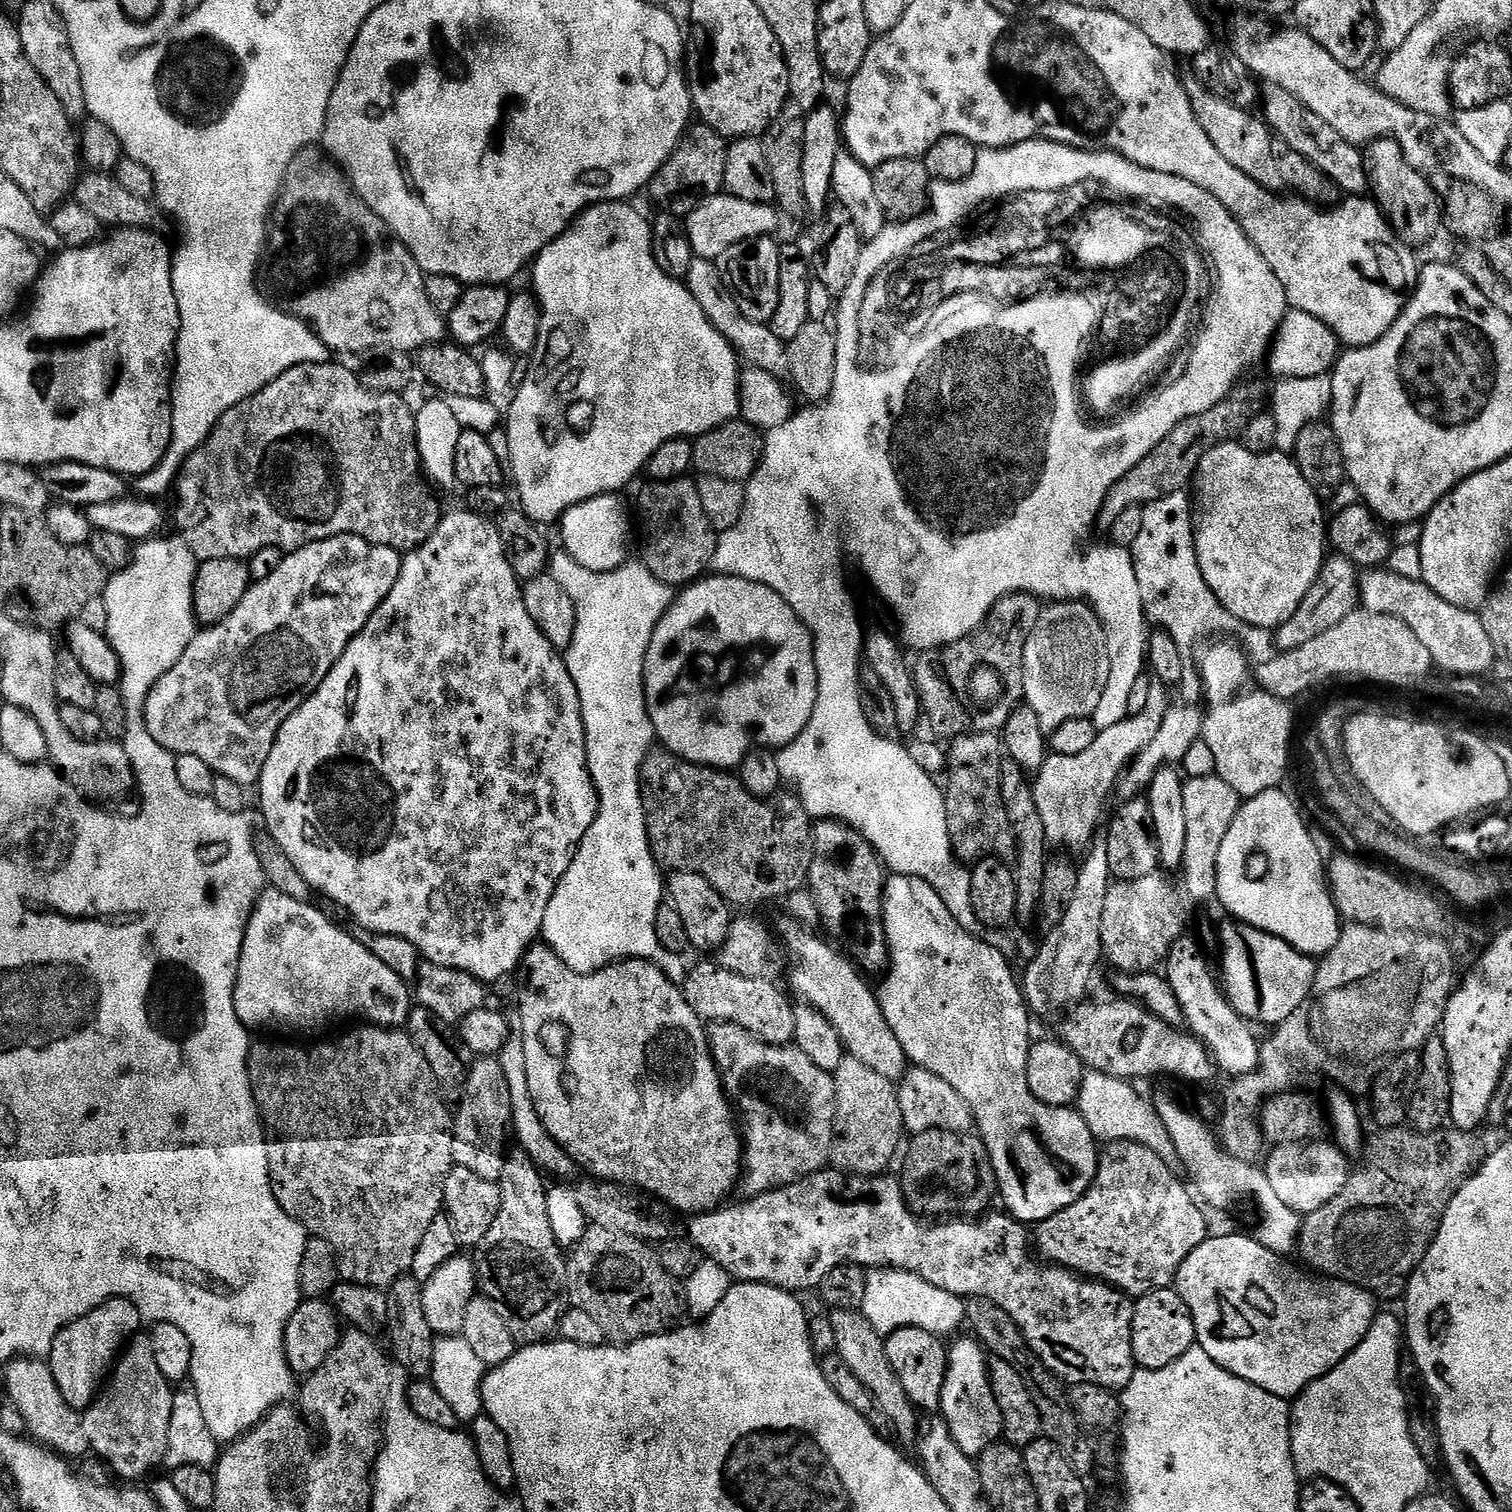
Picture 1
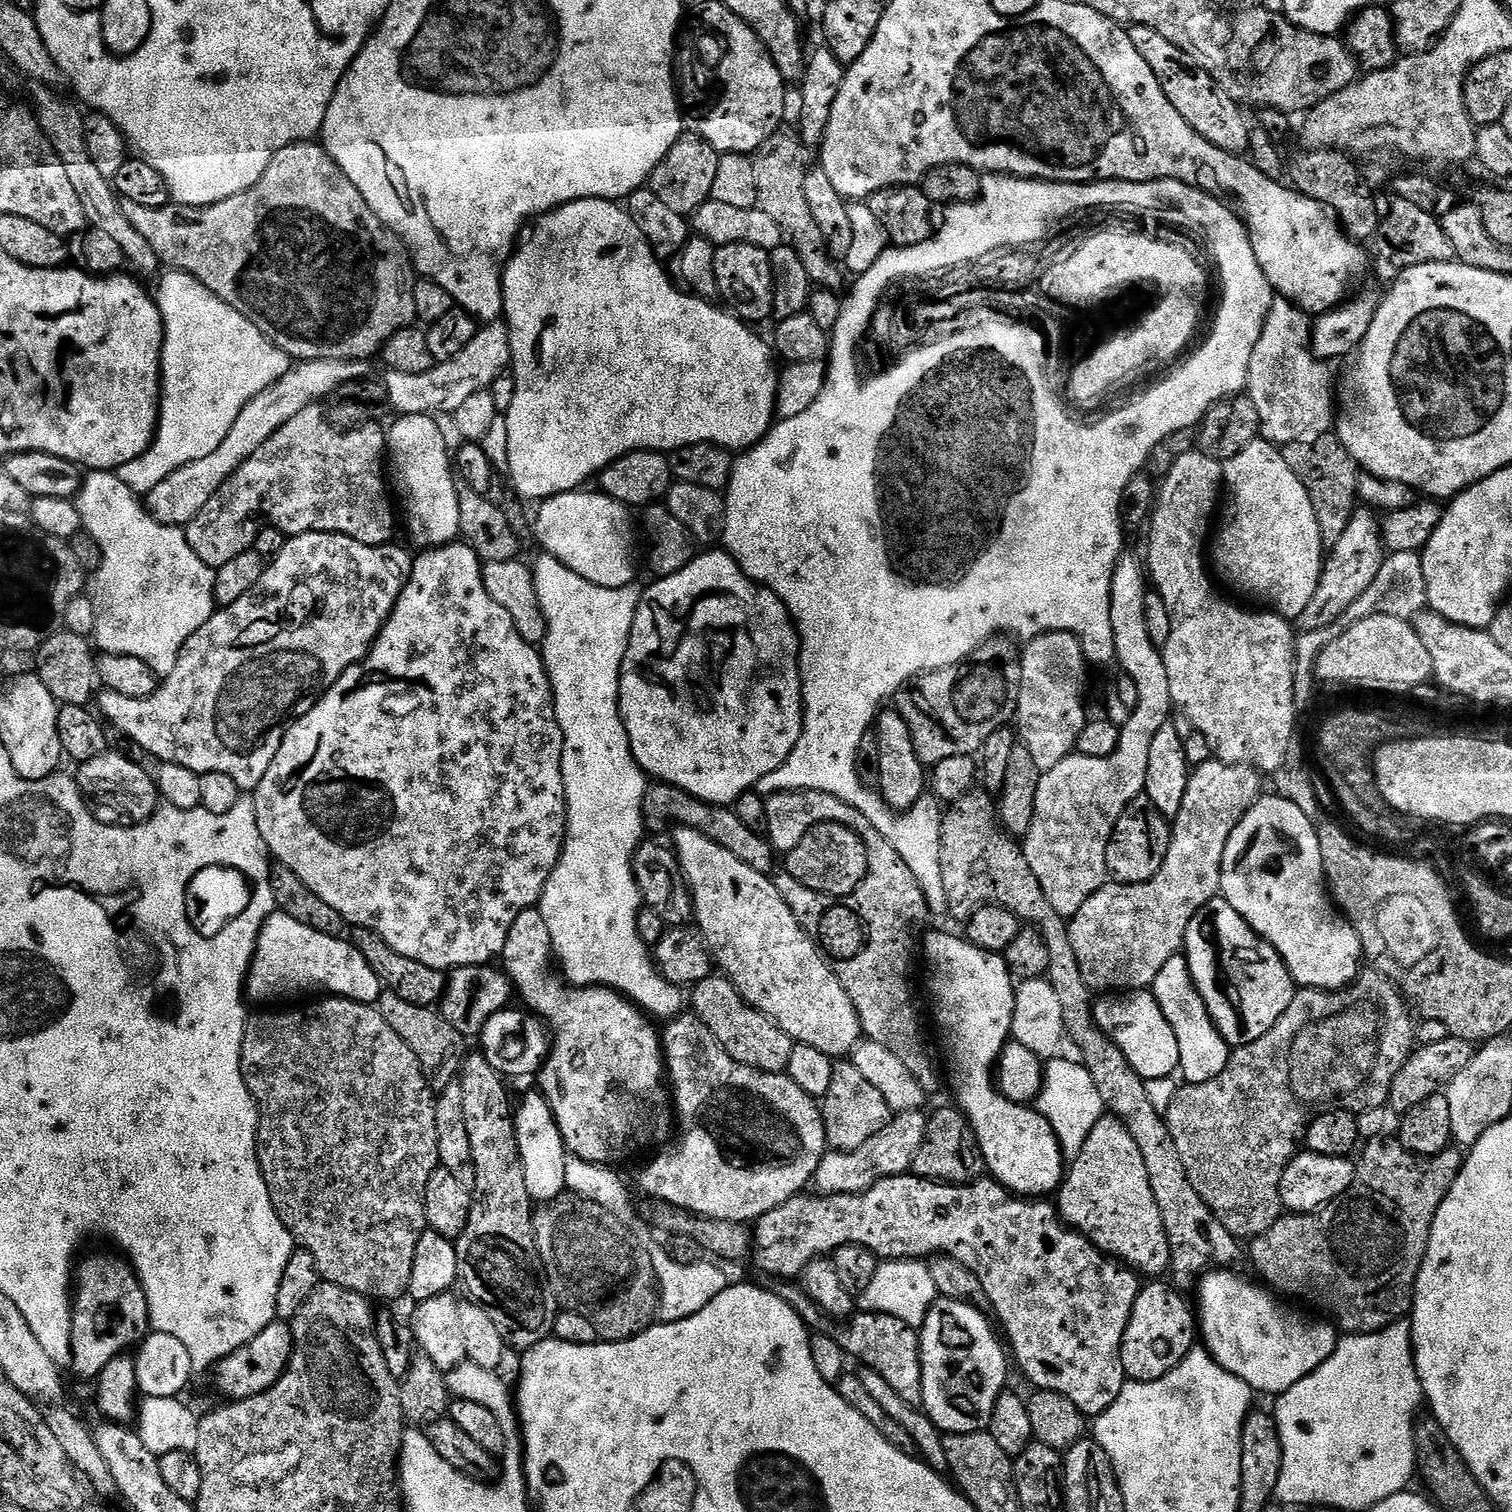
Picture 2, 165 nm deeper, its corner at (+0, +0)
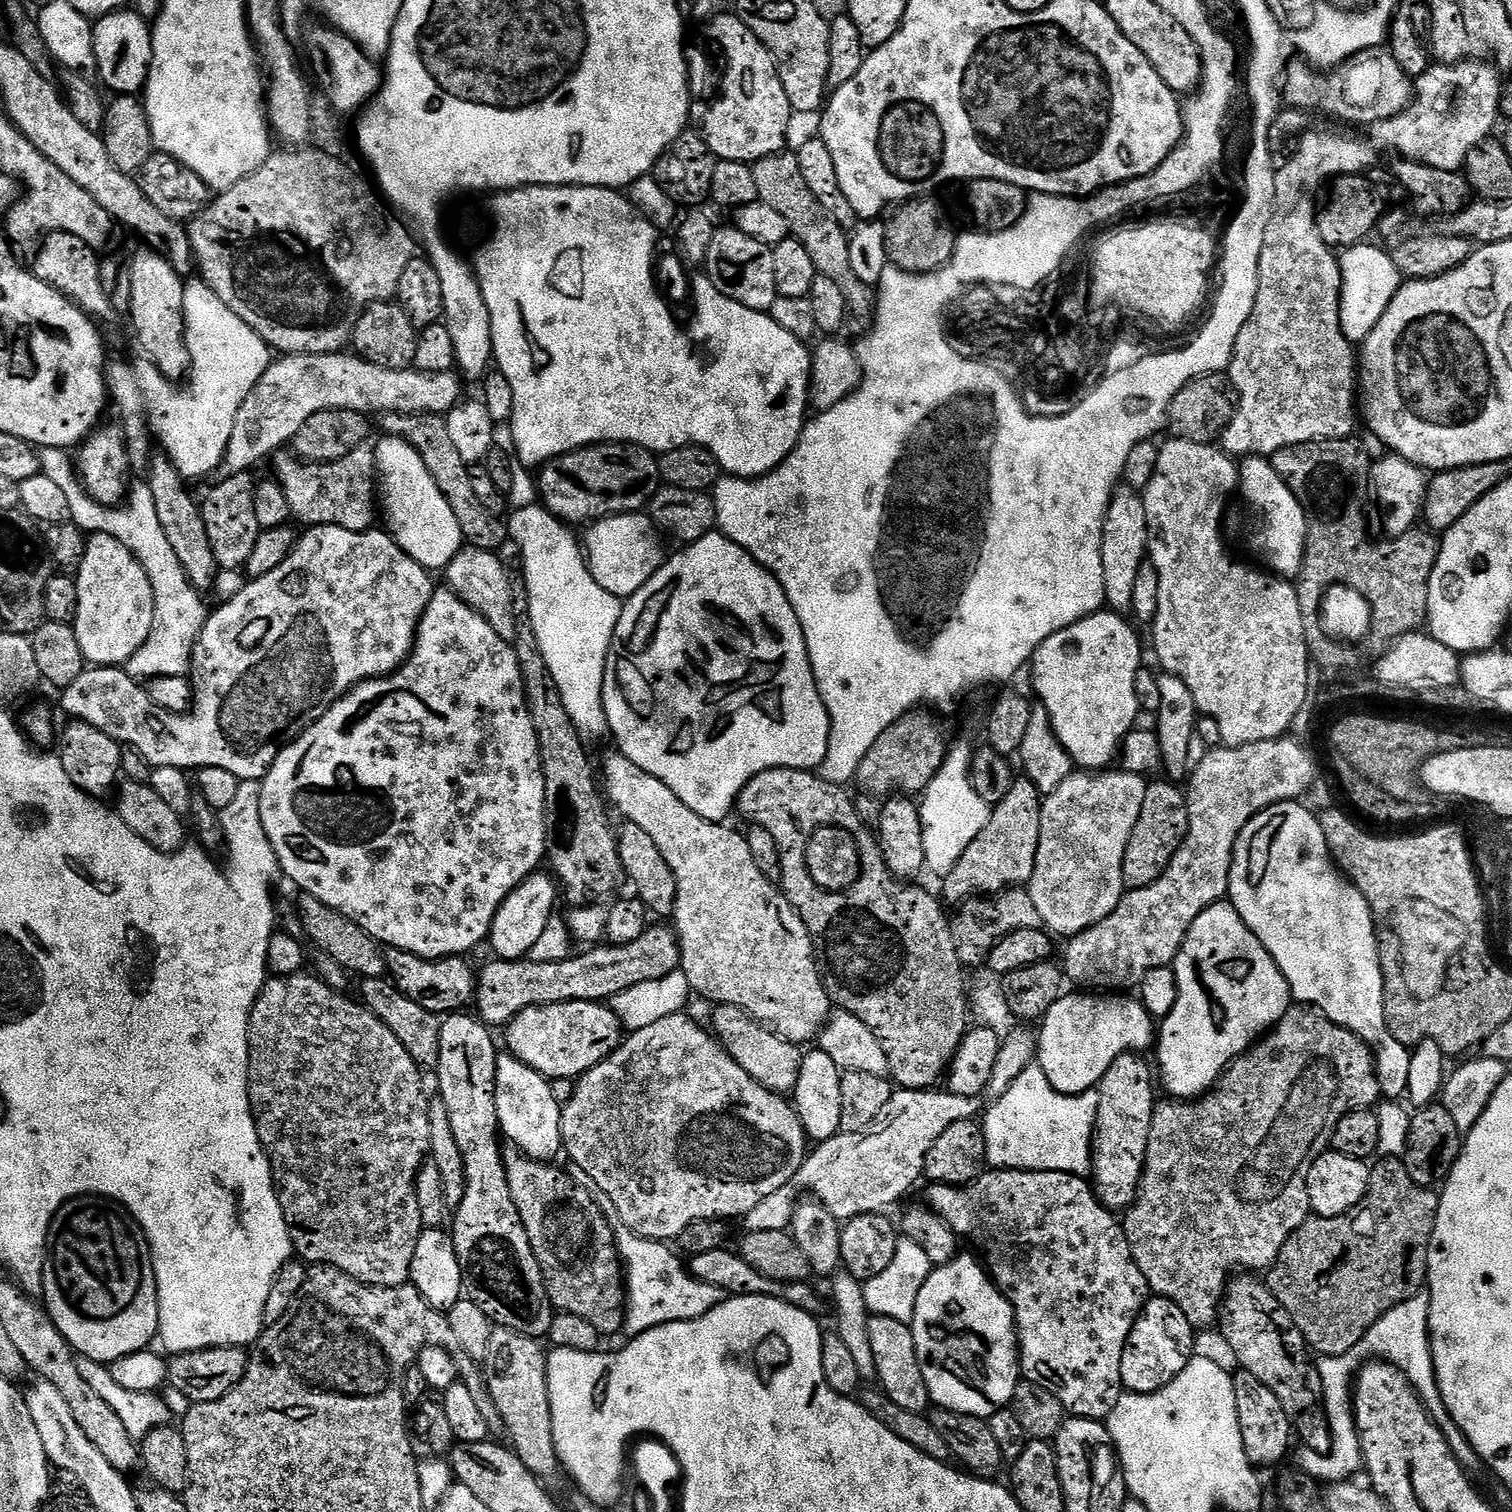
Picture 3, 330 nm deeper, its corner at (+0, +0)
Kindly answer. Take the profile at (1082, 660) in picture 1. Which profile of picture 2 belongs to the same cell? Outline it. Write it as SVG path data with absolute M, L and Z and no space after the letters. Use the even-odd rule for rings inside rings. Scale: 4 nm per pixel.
M1044 632L1025 644L1020 657L1022 686L1016 720L1028 731L1022 740L1034 754L1036 764L1047 770L1076 752L1076 743L1090 719L1084 709L1090 656L1084 641L1073 632Z

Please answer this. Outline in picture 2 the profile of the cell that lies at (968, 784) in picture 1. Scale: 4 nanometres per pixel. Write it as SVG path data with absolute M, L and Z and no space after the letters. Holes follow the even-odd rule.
M987 790L967 792L943 813L941 862L948 912L956 915L960 922L967 921L969 916L988 904L1000 904L1019 916L1021 921L1037 926L1046 938L1052 963L1050 979L1058 990L1058 998L1062 998L1062 1018L1067 1039L1076 1043L1081 1056L1079 1059L1094 1078L1105 1105L1127 1125L1130 1134L1134 1134L1162 1214L1168 1244L1172 1247L1171 1283L1182 1293L1195 1293L1205 1272L1213 1266L1235 1265L1232 1263L1240 1256L1241 1241L1226 1230L1224 1223L1194 1186L1182 1162L1182 1154L1178 1154L1178 1146L1174 1146L1165 1113L1150 1100L1145 1080L1140 1077L1138 1070L1134 1070L1134 1066L1130 1066L1115 1039L1105 1029L1096 1027L1094 992L1088 987L1086 978L1082 978L1074 946L1070 946L1068 920L1060 916L1054 906L1050 906L1038 878L1034 878L1034 870L1030 870L1026 862L1023 847L1002 827L993 793Z

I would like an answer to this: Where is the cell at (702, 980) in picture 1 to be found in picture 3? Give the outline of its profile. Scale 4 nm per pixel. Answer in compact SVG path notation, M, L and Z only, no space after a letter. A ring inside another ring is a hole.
M722 1004L715 1011L710 1028L720 1045L730 1054L730 1058L734 1058L734 1062L738 1062L738 1066L742 1066L742 1070L746 1070L746 1074L754 1078L754 1082L766 1086L766 1090L781 1094L795 1093L802 1059L801 1049L789 1040L769 1032L743 1008Z

